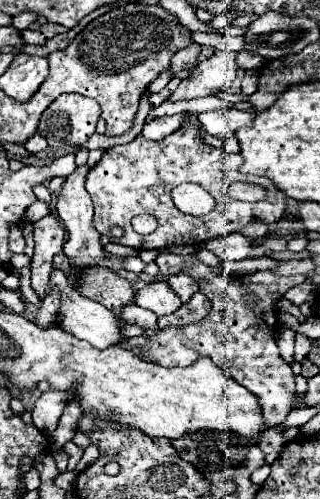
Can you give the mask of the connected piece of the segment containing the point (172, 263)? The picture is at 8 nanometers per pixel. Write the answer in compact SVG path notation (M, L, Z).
M159 253L157 255L159 273L157 279L165 281L167 277L183 271L199 281L201 293L207 295L211 301L211 311L207 317L189 323L185 327L165 327L159 331L159 335L147 339L147 337L131 337L129 341L123 341L121 347L127 347L131 351L145 353L145 359L155 361L165 367L173 365L191 365L199 357L207 355L213 359L213 363L223 369L231 379L247 387L251 393L259 397L259 405L265 415L265 423L273 427L275 423L283 423L287 413L291 411L291 397L295 393L295 379L291 367L283 361L279 355L279 347L275 343L275 331L277 331L277 317L275 317L275 301L285 295L287 289L291 289L297 283L303 283L303 275L295 277L283 277L275 275L275 271L257 271L243 277L225 277L219 275L219 269L207 267L201 263L195 255L177 255L177 253Z

